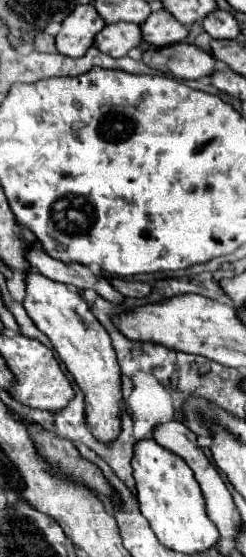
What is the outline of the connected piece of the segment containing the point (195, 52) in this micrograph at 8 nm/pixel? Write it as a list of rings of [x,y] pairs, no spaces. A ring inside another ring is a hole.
[[[190,43],[168,45],[162,49],[148,49],[142,53],[142,61],[150,69],[170,73],[178,79],[210,77],[216,71],[214,55]]]

